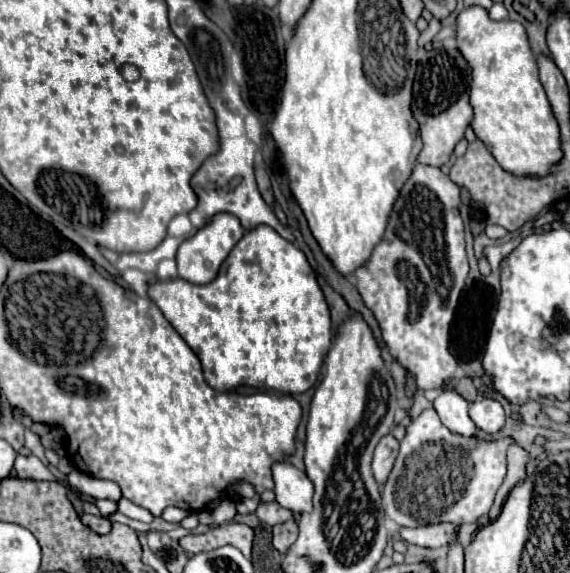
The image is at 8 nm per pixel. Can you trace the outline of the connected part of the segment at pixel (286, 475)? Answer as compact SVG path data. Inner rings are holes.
M291 463L273 465L277 503L293 513L307 513L313 507L313 483Z

